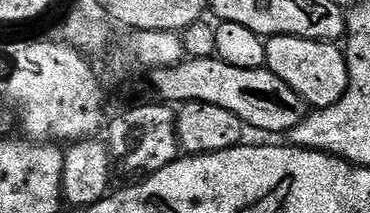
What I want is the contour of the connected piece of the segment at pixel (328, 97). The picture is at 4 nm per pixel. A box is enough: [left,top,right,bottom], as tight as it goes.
[264,36,348,109]

